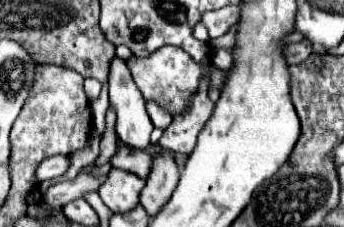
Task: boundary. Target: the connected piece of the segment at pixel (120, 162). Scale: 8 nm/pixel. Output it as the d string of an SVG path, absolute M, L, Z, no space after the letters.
M122 147L116 151L116 155L110 159L110 163L112 163L112 167L130 171L130 173L146 179L148 171L152 169L152 167L148 167L148 159L152 159L152 157L144 151L132 151L128 147Z

